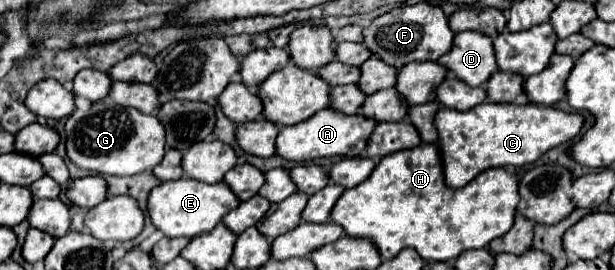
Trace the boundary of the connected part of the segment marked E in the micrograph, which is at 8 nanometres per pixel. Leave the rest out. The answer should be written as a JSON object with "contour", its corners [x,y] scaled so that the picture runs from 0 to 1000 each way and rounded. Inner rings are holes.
{"contour":[[[294,656],[288,670],[268,670],[246,700],[239,737],[239,781],[242,811],[268,878],[317,878],[324,863],[343,856],[363,796],[369,796],[376,774],[389,759],[389,737],[379,722],[379,707],[363,678],[327,678],[317,663]]]}

